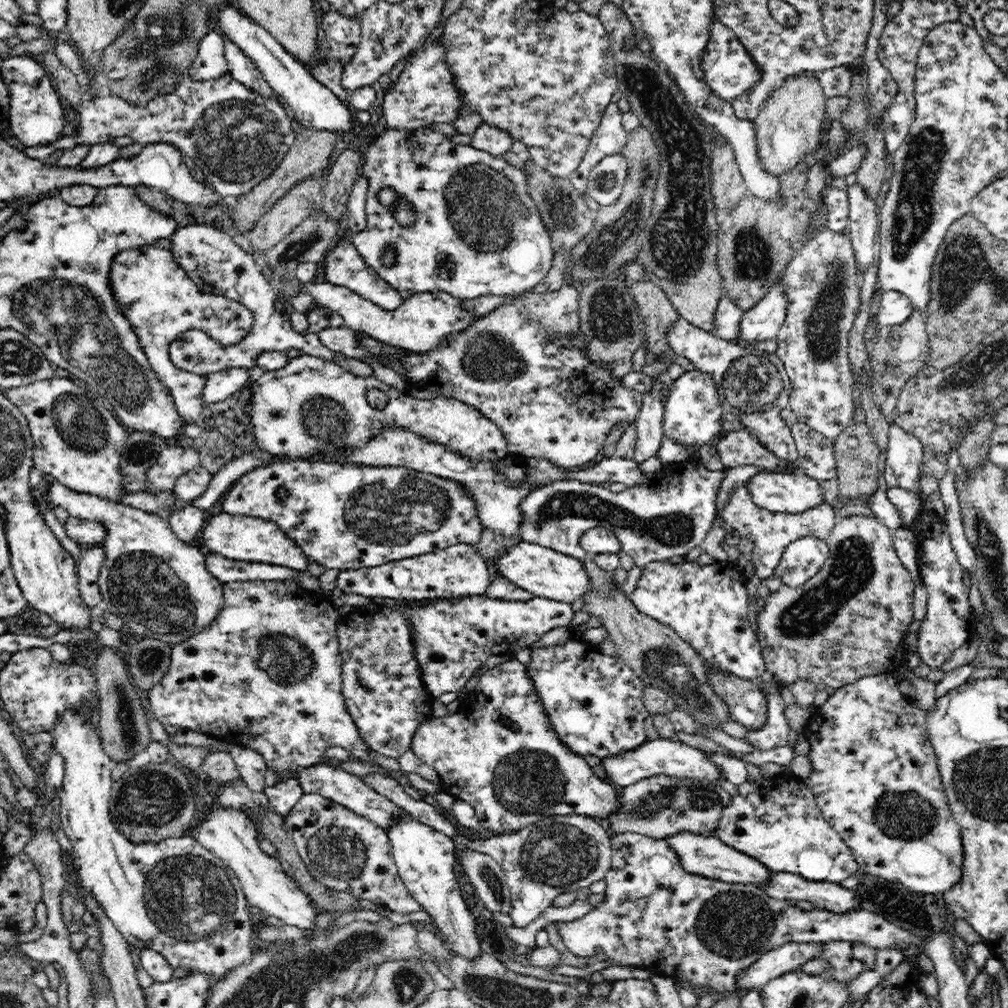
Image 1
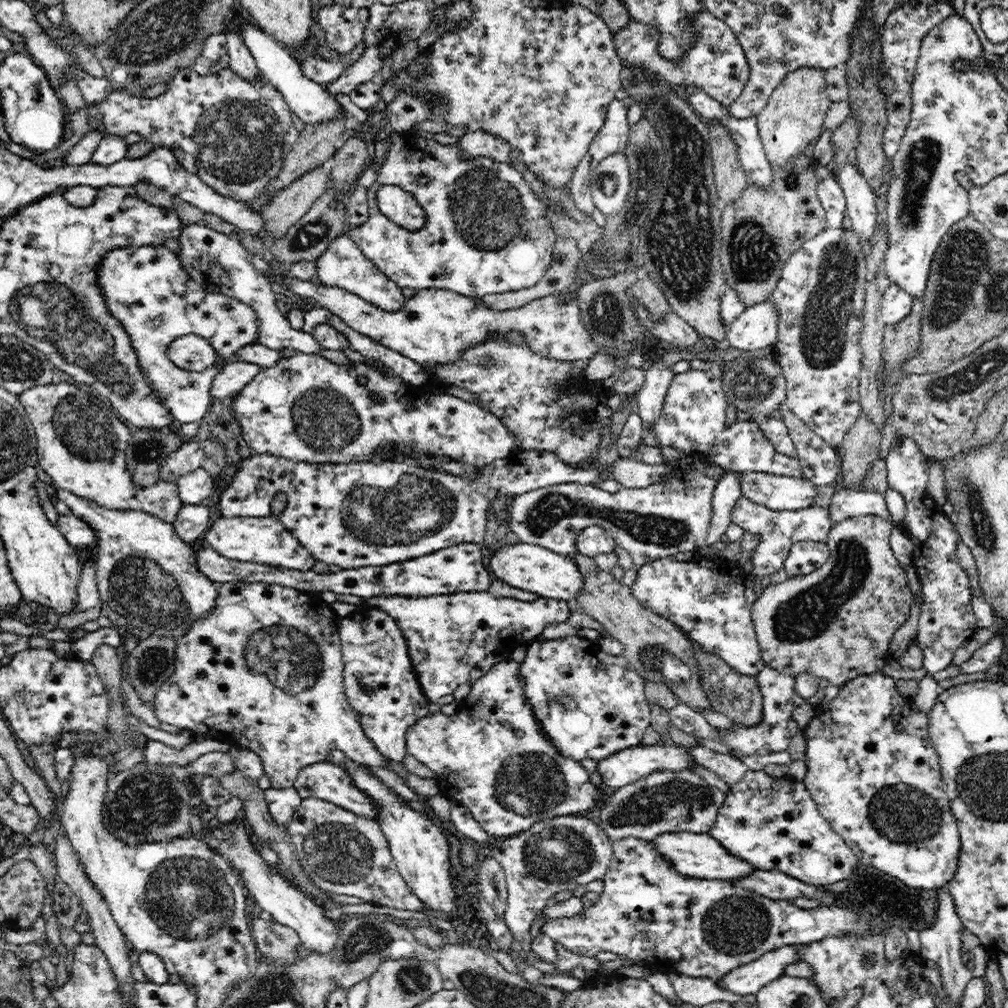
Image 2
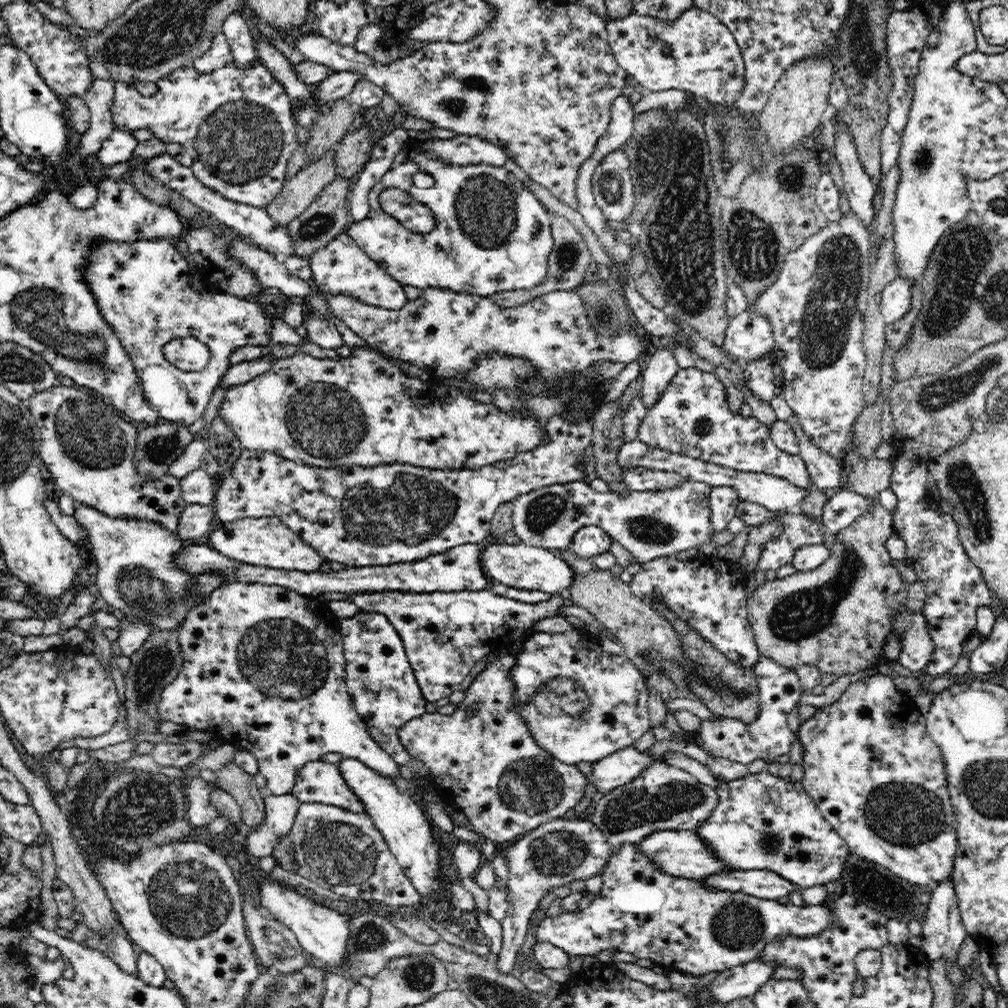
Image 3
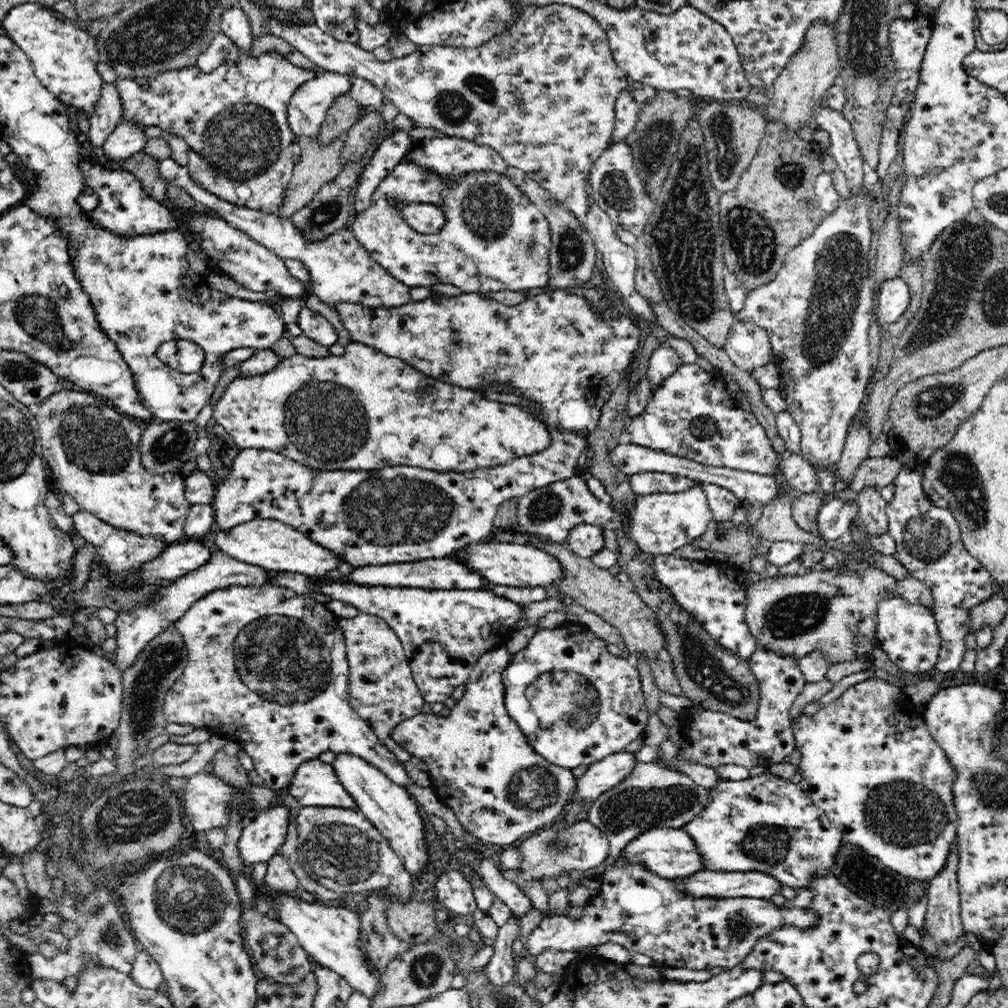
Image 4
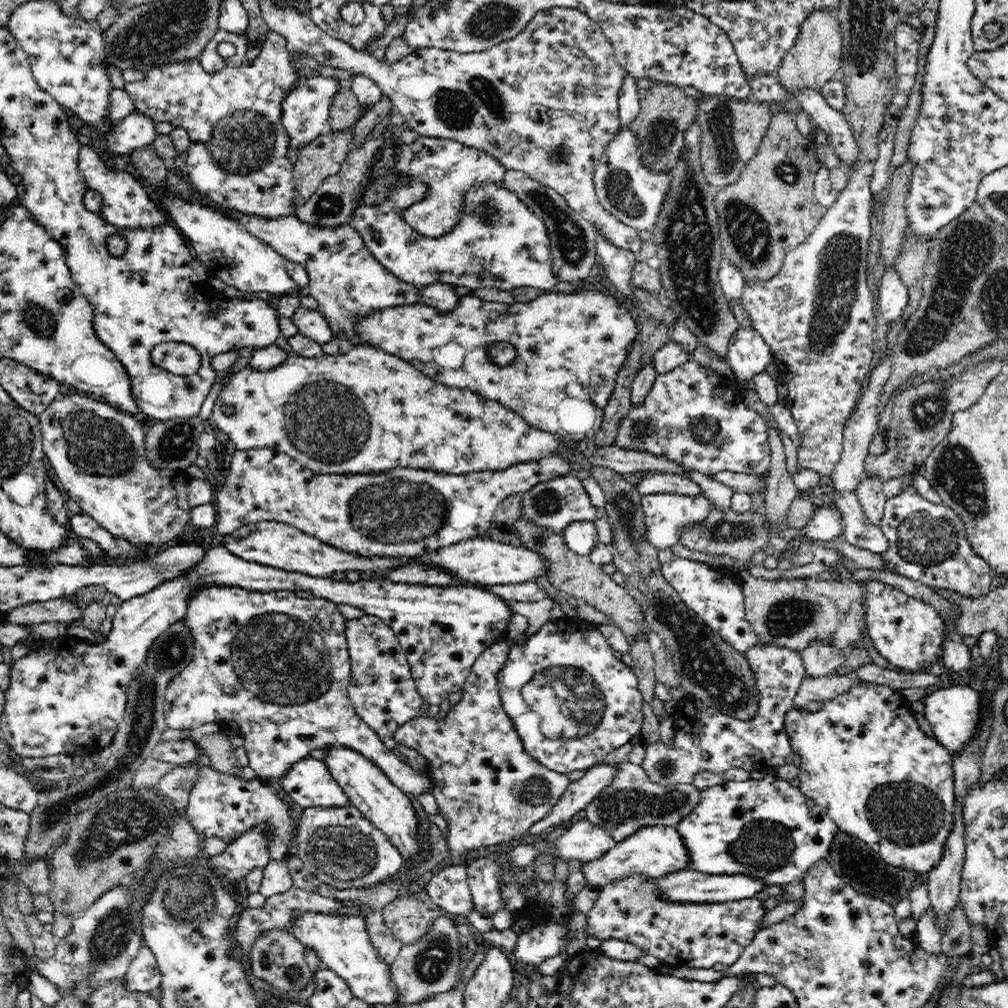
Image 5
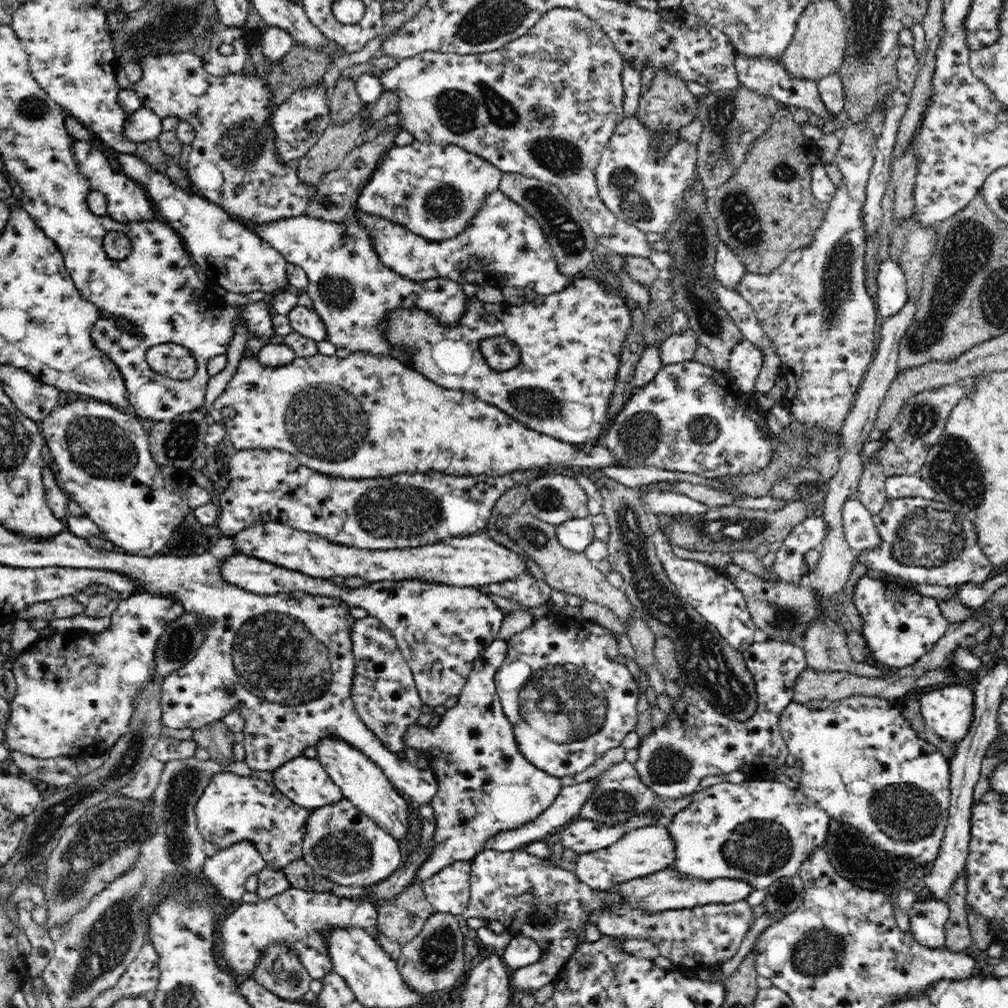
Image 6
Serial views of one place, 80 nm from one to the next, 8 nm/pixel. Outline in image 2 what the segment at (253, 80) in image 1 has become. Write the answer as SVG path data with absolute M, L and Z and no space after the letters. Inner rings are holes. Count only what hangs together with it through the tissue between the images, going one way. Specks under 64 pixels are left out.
M228 28L225 30L225 35L227 36L226 52L228 57L230 57L229 69L234 74L248 81L262 77L254 57L247 50L246 46L243 46L242 39L238 36L238 29Z

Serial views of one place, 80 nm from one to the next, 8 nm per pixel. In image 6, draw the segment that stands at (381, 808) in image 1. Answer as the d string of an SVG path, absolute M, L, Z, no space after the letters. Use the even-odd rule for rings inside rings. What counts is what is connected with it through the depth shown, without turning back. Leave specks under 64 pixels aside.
M304 754L297 757L296 760L290 760L284 767L273 773L275 787L284 796L309 810L338 803L345 798L340 787L330 779L320 761L316 758L305 757Z

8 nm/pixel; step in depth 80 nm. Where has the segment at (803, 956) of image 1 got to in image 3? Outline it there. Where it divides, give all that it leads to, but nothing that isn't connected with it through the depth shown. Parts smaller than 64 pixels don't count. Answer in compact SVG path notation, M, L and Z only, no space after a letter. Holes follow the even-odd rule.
M754 960L746 964L733 966L719 973L708 986L708 993L714 1002L726 1004L732 1000L751 997L768 980L777 968L777 961Z

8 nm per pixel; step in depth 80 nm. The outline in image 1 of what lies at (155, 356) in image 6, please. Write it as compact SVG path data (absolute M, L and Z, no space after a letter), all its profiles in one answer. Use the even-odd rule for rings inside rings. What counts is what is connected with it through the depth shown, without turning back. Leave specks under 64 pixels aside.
M188 225L178 228L170 236L172 248L170 253L176 262L187 272L189 278L202 292L212 296L238 301L252 311L254 320L251 331L238 344L224 345L212 340L206 333L190 330L179 334L169 346L169 358L176 367L197 375L206 375L225 371L226 368L244 368L256 371L256 359L263 352L301 350L304 354L334 361L335 356L326 348L316 333L297 333L291 322L284 320L282 310L276 309L274 303L280 298L277 288L266 281L260 267L252 255L234 242L233 233L216 230L207 225Z

